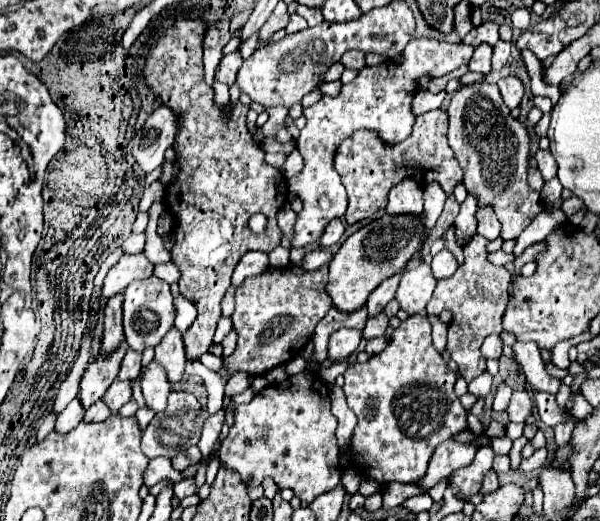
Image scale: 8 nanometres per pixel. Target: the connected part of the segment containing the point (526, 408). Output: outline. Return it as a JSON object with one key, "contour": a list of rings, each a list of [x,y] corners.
{"contour":[[[515,390],[511,396],[511,402],[507,406],[507,414],[511,422],[525,422],[525,418],[531,414],[531,400],[525,390]]]}

